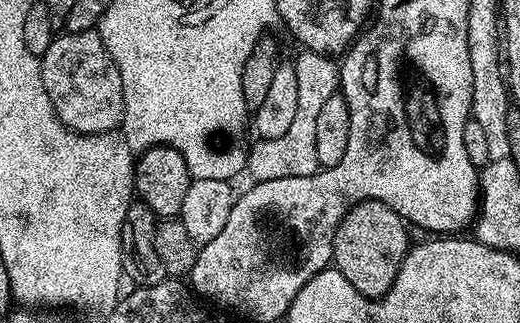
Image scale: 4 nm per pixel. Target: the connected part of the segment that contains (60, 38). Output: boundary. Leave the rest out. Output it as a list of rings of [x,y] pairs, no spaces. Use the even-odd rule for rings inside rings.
[[[98,30],[67,31],[56,34],[55,39],[45,49],[45,53],[39,60],[41,65],[41,81],[45,81],[45,89],[49,93],[49,101],[53,101],[53,109],[57,117],[71,131],[78,135],[96,135],[106,131],[116,130],[123,122],[123,86],[121,85],[121,73],[105,45],[105,41],[99,36]]]

